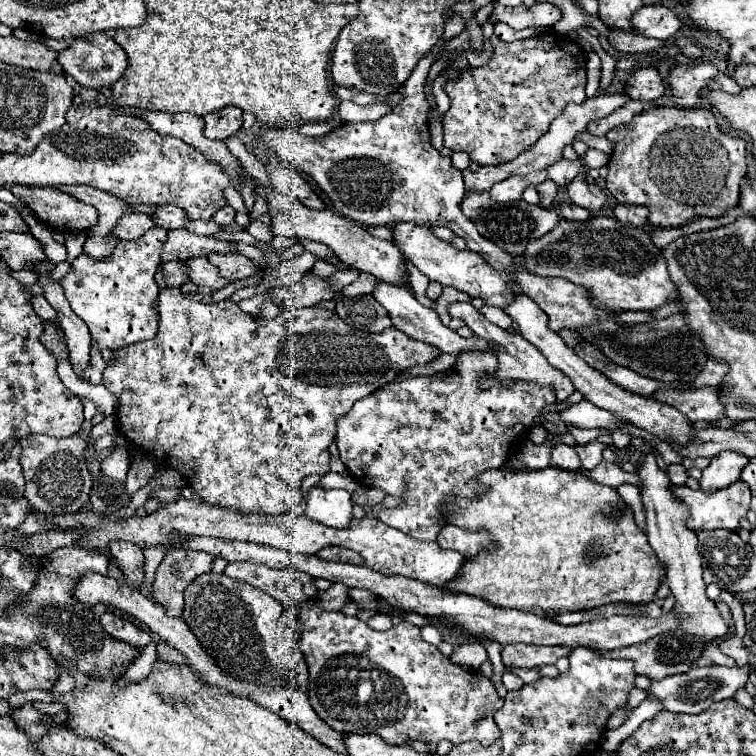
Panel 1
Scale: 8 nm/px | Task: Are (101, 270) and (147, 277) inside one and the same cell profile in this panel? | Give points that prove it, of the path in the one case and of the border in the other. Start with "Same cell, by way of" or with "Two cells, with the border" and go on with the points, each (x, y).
Same cell, by way of (108, 271), (123, 284)

